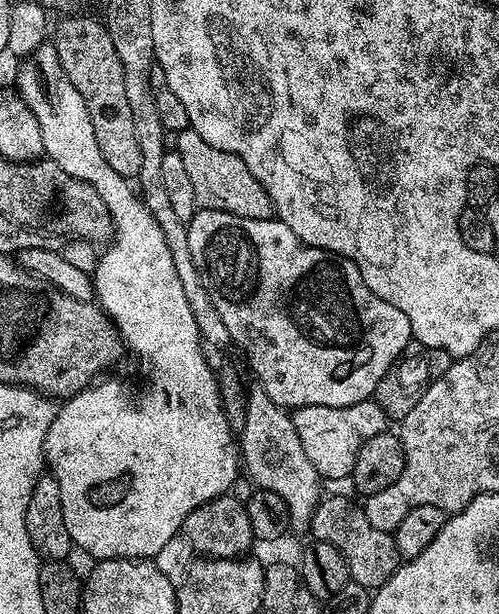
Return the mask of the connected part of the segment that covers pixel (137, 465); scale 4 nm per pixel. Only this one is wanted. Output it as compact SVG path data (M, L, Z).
M43 43L29 56L29 59L23 60L20 65L22 66L18 69L16 88L24 101L28 103L28 107L32 107L32 115L36 115L36 119L40 123L40 135L44 135L44 147L46 148L45 156L49 160L55 161L64 171L73 173L81 181L88 182L100 195L100 199L104 199L110 217L114 220L113 238L105 246L105 249L107 248L106 254L103 252L99 256L98 265L92 274L94 297L97 304L101 305L102 310L106 312L107 317L112 319L112 324L118 330L123 342L127 346L138 345L139 359L150 368L150 382L147 385L140 386L139 389L130 381L121 381L118 377L107 376L105 379L95 380L89 389L82 389L74 397L69 398L63 404L66 406L63 409L61 406L55 412L54 422L48 427L45 464L56 479L56 483L60 483L60 503L64 507L64 527L68 527L70 540L77 548L79 545L84 552L91 553L94 559L98 561L115 561L121 557L126 557L129 561L152 559L160 551L160 547L164 547L164 543L168 543L168 539L179 536L184 519L188 515L192 515L192 511L196 511L196 507L229 494L233 490L230 488L233 487L238 473L240 475L239 442L236 440L236 434L230 429L228 418L222 409L219 378L216 373L214 377L213 367L206 362L206 357L202 354L204 342L197 331L196 320L193 319L192 310L188 307L187 297L184 296L183 288L180 285L180 278L176 275L176 268L172 263L172 254L168 251L168 244L165 243L160 224L156 223L156 219L149 213L148 207L145 206L136 192L135 186L124 175L112 171L112 167L108 167L108 159L104 159L104 155L100 155L100 143L96 143L96 135L92 131L92 119L88 119L88 107L84 107L84 99L80 99L80 91L76 91L72 79L68 79L53 43Z

